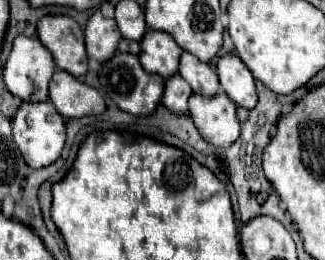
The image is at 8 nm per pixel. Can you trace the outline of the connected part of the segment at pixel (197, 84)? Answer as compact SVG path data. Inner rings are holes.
M184 51L180 57L180 69L178 73L188 81L192 91L200 95L216 95L220 91L218 75L210 63L200 61L198 57L192 57L192 53Z

